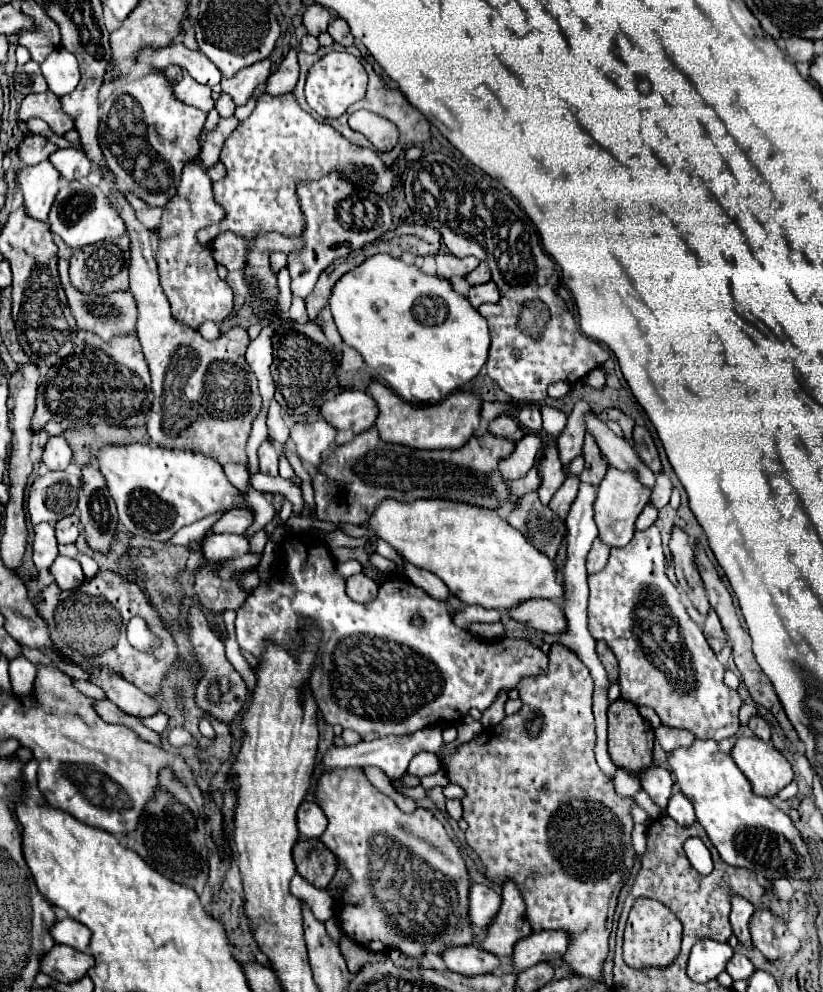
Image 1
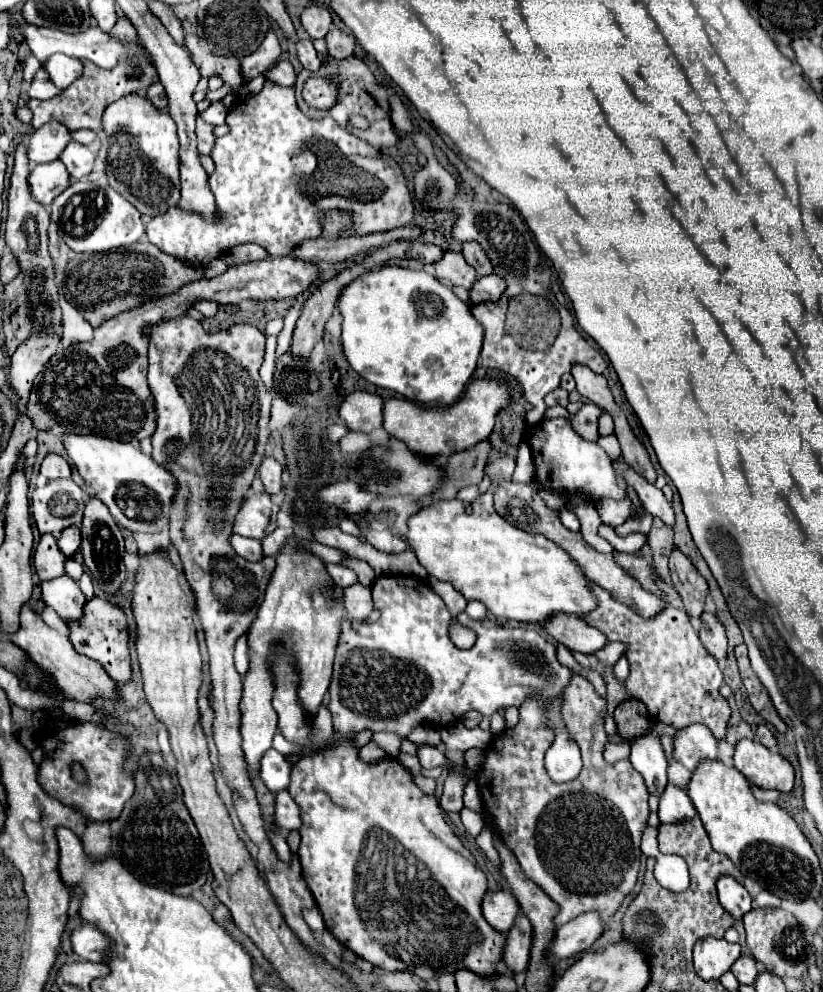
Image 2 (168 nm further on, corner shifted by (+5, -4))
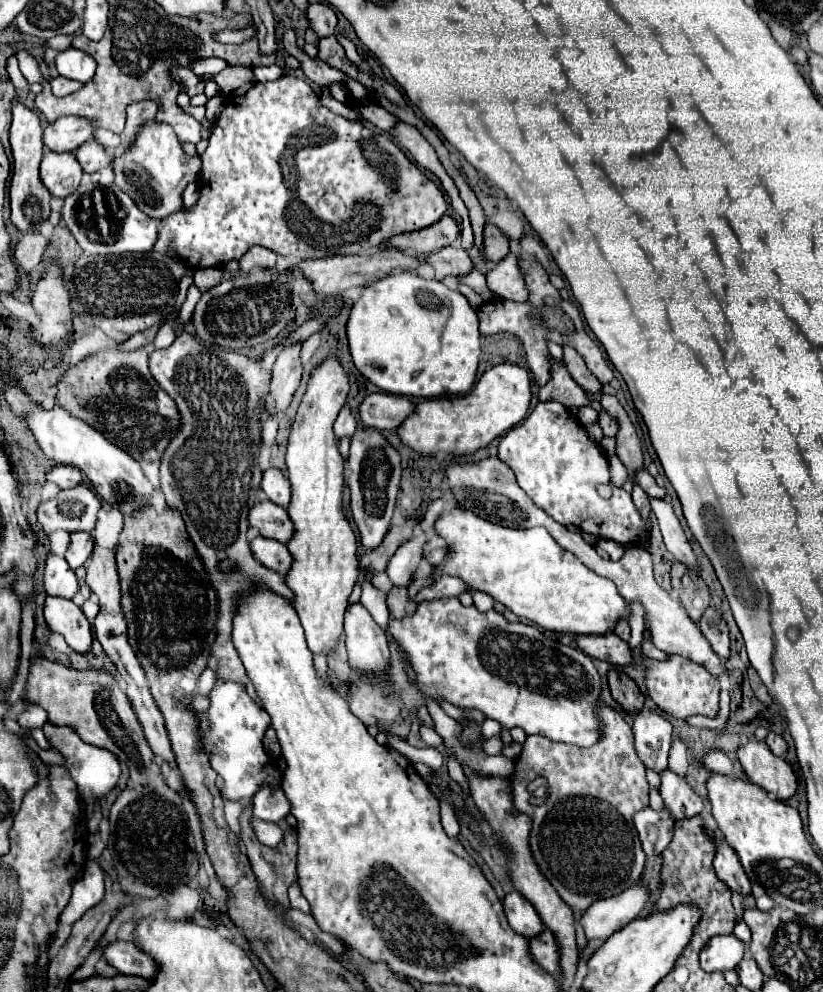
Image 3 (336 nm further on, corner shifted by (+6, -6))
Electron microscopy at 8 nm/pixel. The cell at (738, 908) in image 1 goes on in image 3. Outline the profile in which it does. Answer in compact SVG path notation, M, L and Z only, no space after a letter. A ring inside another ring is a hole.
M703 828L703 830L715 842L713 866L715 866L717 876L723 878L723 882L727 882L727 886L733 892L739 892L741 896L751 894L751 882L739 862L739 856L735 856L735 850L731 850L731 846L727 846L727 842L723 840L723 836L717 830L709 830L709 828Z

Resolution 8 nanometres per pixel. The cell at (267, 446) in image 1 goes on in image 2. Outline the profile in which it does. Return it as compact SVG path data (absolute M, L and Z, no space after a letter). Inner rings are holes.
M266 456L266 458L262 460L260 468L258 468L258 474L260 474L260 480L262 480L262 484L264 484L264 490L266 490L268 494L278 494L278 492L282 492L282 480L280 480L280 476L282 476L282 466L280 466L280 462L278 462L276 458Z

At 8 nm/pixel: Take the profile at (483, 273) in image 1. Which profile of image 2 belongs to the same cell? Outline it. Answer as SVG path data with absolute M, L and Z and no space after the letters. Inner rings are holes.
M466 242L464 248L462 248L462 254L464 254L466 262L476 270L476 276L478 276L478 278L492 274L492 264L490 264L490 260L484 256L484 252L480 250L480 246L478 246L476 242Z

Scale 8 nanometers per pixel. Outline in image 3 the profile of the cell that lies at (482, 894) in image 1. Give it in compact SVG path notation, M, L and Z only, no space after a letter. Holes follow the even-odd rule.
M515 890L515 892L507 894L503 900L503 908L505 908L505 916L507 916L511 928L517 934L521 934L525 938L533 938L535 934L541 934L545 930L545 924L539 918L537 910L521 892Z

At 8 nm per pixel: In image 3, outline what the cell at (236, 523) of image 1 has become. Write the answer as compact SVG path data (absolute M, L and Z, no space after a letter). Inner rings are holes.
M263 500L249 512L249 524L257 526L261 536L273 538L279 542L289 542L293 534L291 518L283 506L273 504L271 500Z

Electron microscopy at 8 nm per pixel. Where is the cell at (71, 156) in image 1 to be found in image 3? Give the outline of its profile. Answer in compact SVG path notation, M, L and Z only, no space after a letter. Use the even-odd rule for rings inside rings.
M95 140L87 142L85 146L81 146L81 148L75 152L75 156L77 156L77 160L81 162L83 172L87 172L87 174L99 172L99 170L105 168L105 166L111 166L111 156L109 156L107 150L105 150L99 142L95 142Z

